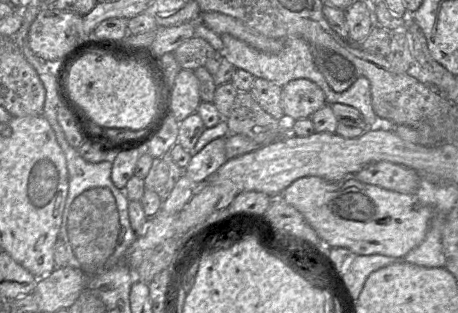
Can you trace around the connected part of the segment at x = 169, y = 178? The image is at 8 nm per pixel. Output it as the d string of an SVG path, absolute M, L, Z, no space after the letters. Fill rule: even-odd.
M169 152L154 158L150 171L144 179L145 189L156 192L163 203L169 197L176 182L184 174L184 169L175 164Z

